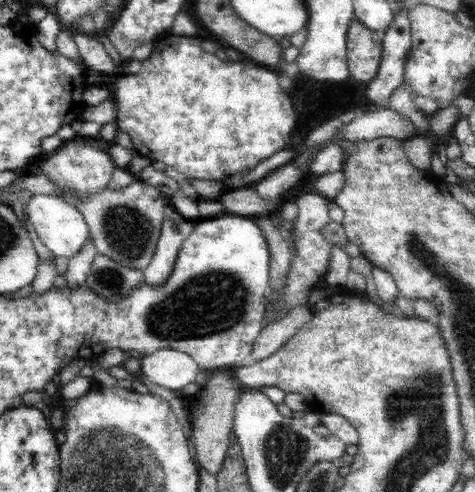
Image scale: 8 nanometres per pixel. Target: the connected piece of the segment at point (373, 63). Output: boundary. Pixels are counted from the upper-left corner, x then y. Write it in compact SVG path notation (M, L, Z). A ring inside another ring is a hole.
M352 14L347 30L347 66L351 80L370 83L379 68L382 33L370 30Z

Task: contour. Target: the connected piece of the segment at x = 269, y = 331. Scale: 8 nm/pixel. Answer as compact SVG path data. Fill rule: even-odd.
M309 305L293 308L289 315L274 324L265 324L251 350L253 362L260 362L288 344L298 330L315 315Z

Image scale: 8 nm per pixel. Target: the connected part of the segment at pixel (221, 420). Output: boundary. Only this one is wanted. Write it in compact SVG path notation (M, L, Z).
M222 369L210 373L208 380L203 385L206 395L203 400L203 407L200 414L196 416L192 424L193 442L196 448L196 465L200 469L216 476L221 470L225 461L226 453L231 446L231 435L233 434L233 418L235 417L235 402L242 393L236 385L232 370Z

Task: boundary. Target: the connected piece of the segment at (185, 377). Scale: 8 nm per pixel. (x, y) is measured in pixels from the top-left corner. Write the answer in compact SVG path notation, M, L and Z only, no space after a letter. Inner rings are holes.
M168 347L140 359L140 374L168 390L180 390L186 384L194 383L198 372L201 372L198 363L190 355Z

